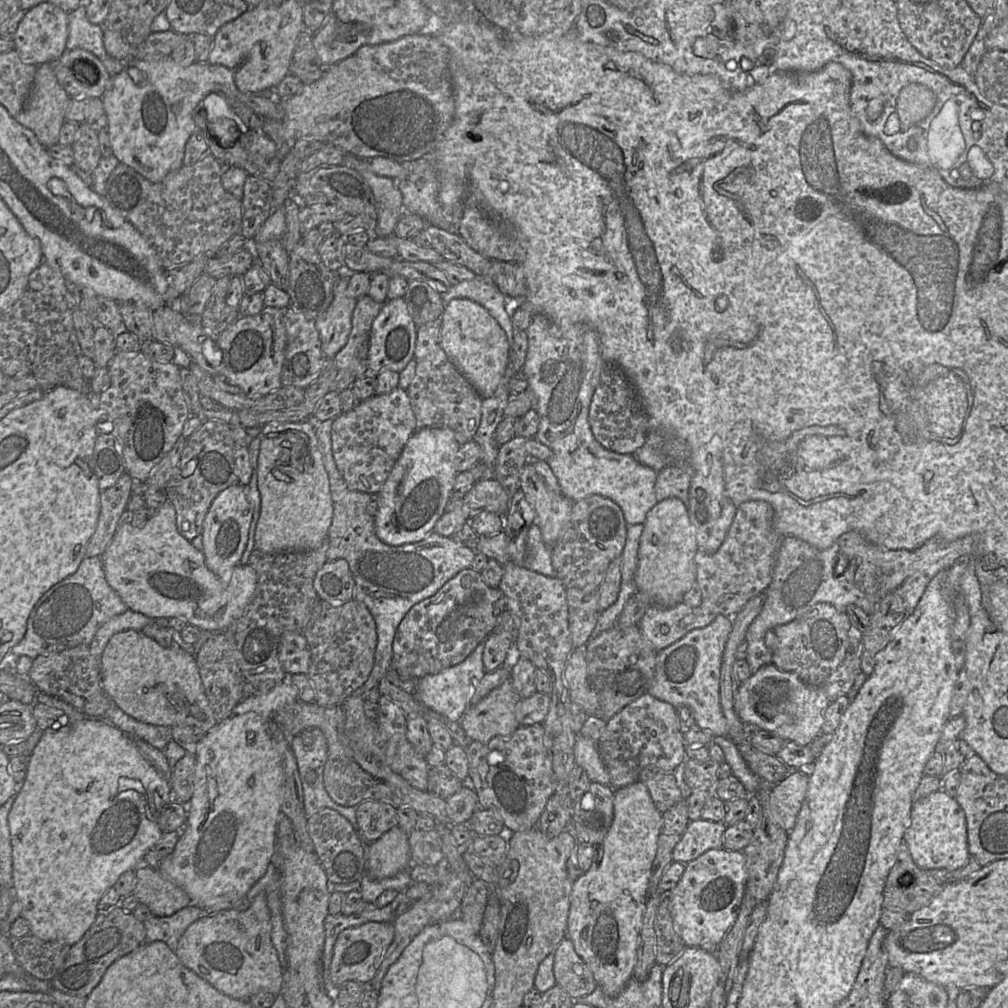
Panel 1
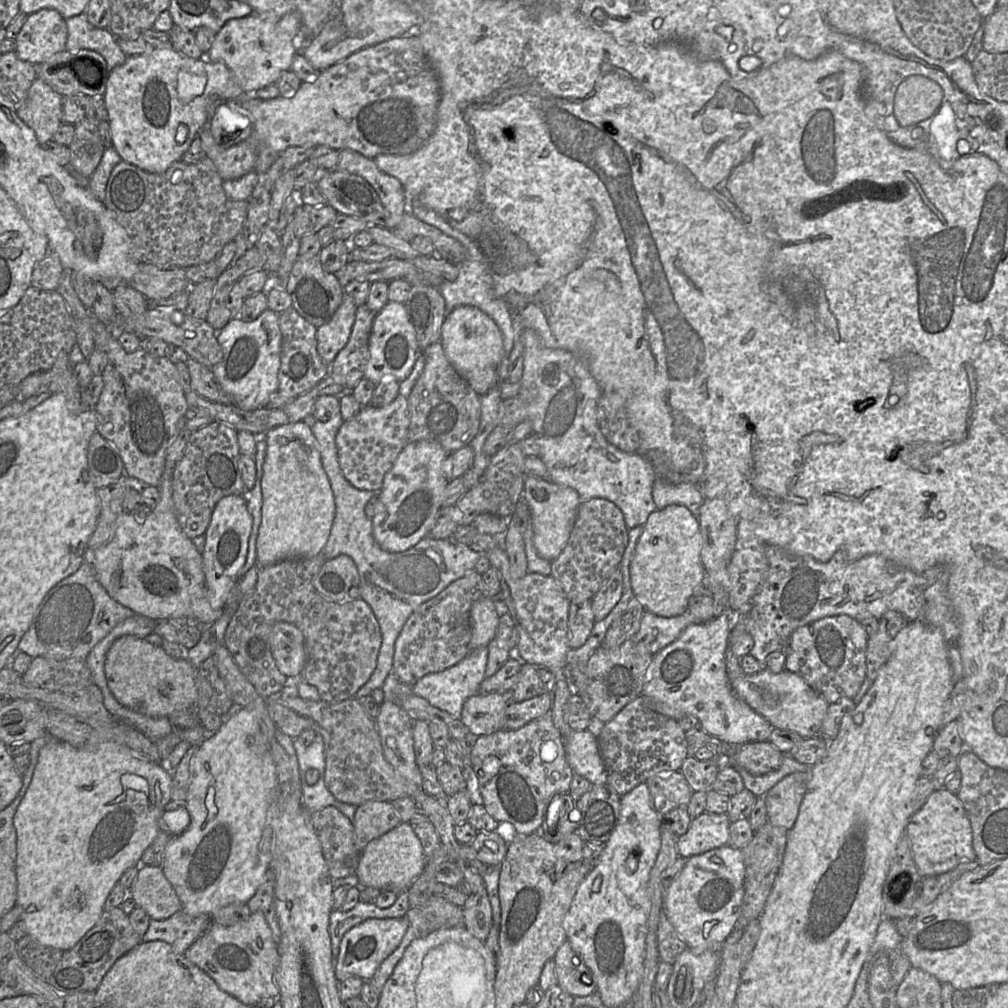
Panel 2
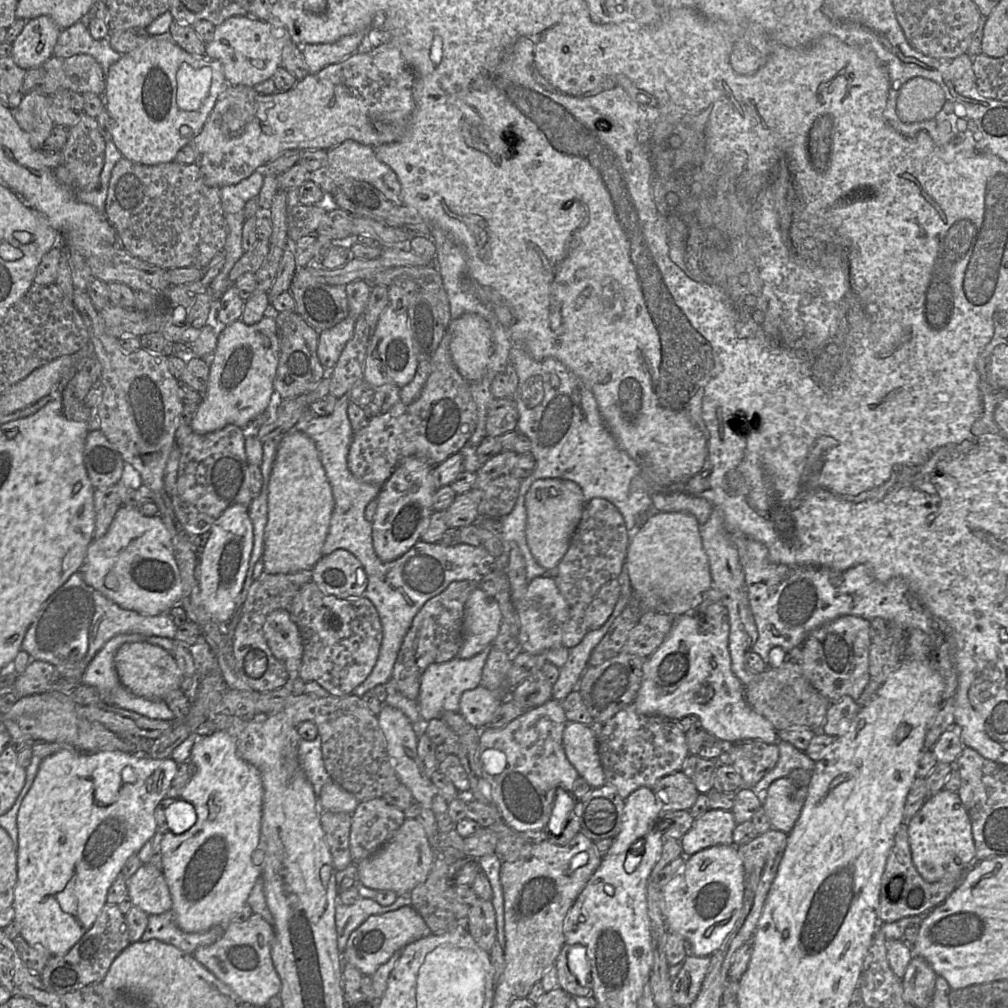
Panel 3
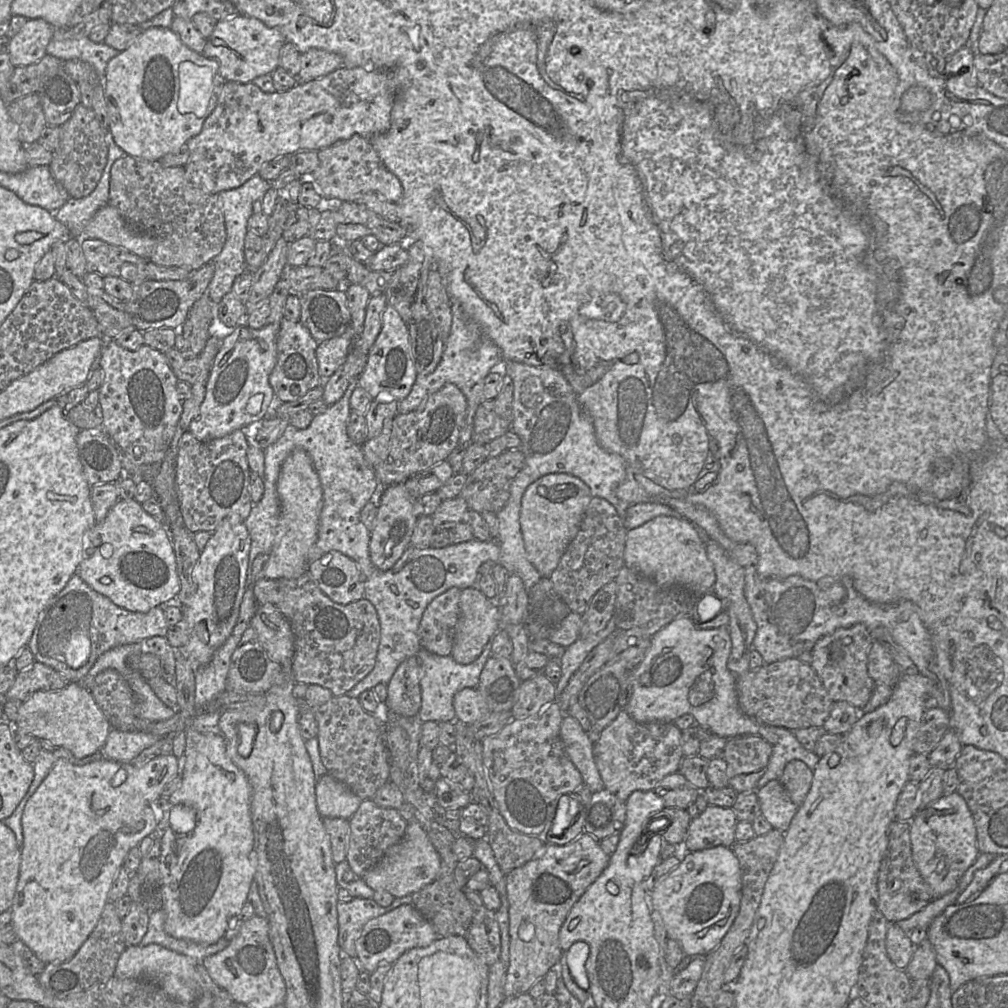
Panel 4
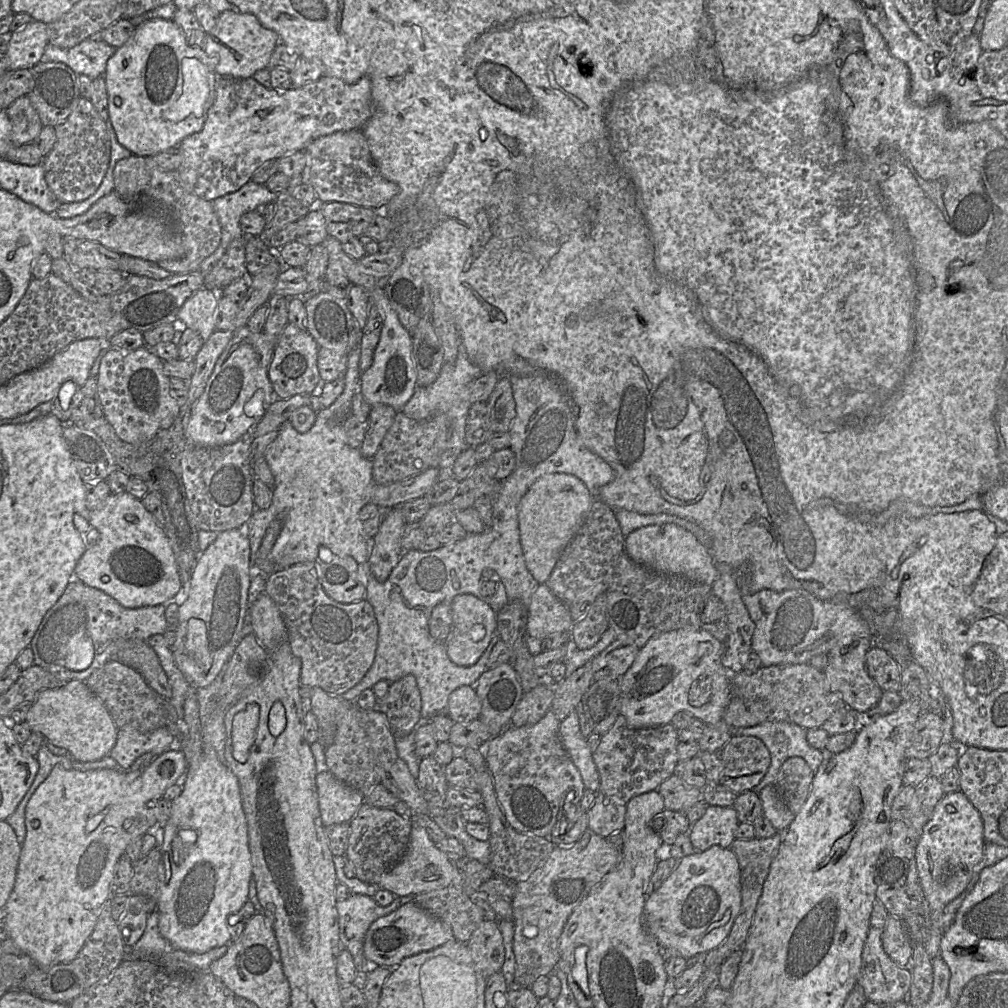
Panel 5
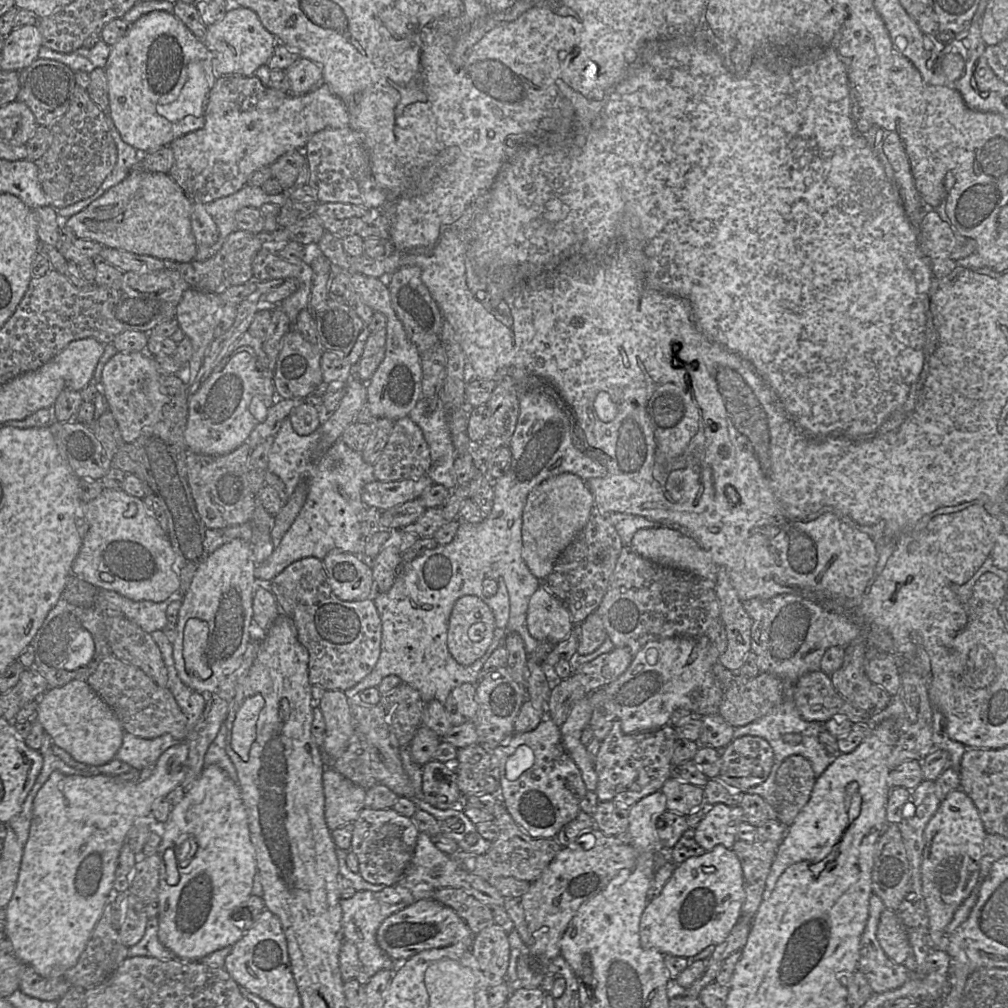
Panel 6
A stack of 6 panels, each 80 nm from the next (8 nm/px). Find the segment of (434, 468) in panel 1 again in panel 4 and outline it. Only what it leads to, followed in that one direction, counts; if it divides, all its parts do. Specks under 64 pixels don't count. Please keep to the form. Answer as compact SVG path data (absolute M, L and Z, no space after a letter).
M396 484L380 488L374 501L378 503L378 510L374 527L371 530L370 559L377 569L388 571L410 546L411 536L418 521L415 513L415 500L410 496L404 484Z

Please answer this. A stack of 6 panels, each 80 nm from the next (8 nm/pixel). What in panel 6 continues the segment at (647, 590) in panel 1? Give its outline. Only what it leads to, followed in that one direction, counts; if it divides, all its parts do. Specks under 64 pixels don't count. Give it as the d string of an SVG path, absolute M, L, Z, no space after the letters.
M658 526L638 530L630 546L642 557L662 566L683 570L698 577L716 581L718 566L713 562L710 554L699 546L691 537L679 530Z

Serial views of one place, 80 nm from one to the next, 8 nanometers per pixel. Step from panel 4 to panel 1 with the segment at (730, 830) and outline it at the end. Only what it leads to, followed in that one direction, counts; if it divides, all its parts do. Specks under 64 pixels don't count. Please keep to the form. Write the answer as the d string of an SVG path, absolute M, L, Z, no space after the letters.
M690 821L673 850L673 861L687 864L710 849L724 848L726 828L724 822Z

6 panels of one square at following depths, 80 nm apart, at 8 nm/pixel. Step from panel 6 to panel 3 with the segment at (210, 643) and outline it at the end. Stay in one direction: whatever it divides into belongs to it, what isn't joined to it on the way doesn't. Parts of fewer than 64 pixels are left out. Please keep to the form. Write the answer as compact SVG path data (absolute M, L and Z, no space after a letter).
M242 504L228 507L213 523L209 534L204 550L199 554L200 600L212 620L224 626L236 611L253 548L253 525L248 507Z

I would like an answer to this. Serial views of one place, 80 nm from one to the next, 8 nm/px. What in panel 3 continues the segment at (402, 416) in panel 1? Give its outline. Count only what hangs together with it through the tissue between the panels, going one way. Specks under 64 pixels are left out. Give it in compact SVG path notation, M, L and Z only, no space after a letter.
M399 401L385 414L368 417L366 426L353 432L347 456L347 465L356 479L361 482L382 486L390 477L400 460L400 418L406 409L407 406Z

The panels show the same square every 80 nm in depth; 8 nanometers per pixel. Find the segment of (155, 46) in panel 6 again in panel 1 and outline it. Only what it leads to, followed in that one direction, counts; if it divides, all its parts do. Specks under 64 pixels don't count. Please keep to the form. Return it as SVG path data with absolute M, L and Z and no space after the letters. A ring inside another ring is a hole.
M170 55L155 59L131 58L120 73L110 78L101 97L113 155L120 163L131 167L150 182L162 181L169 173L184 165L185 145L196 127L193 112L210 93L240 102L262 119L281 121L284 118L280 100L242 93L235 85L231 70L223 65L195 61L183 67ZM130 67L146 74L144 83L133 82L128 73Z

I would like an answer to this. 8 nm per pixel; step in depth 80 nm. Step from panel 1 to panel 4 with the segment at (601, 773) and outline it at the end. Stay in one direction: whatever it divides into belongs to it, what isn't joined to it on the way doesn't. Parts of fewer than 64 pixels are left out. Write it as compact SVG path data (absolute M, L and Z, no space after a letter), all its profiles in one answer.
M565 715L560 729L565 751L580 772L583 783L592 792L604 789L604 784L594 759L594 743L579 722L570 715Z

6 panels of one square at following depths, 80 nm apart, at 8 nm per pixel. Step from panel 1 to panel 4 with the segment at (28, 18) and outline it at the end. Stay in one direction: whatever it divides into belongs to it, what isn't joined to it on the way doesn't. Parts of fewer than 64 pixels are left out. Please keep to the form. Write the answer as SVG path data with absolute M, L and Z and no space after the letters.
M41 18L28 19L20 31L10 39L9 57L14 67L29 66L46 56L46 48L53 38L54 27Z

